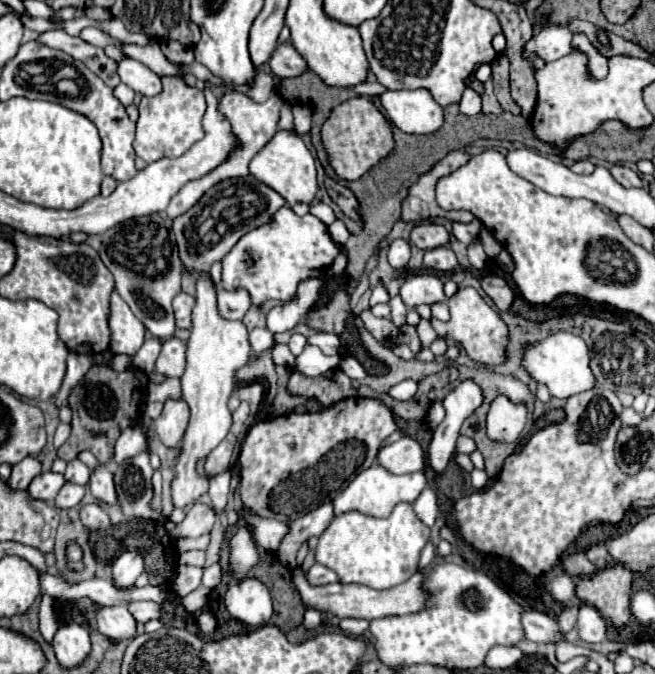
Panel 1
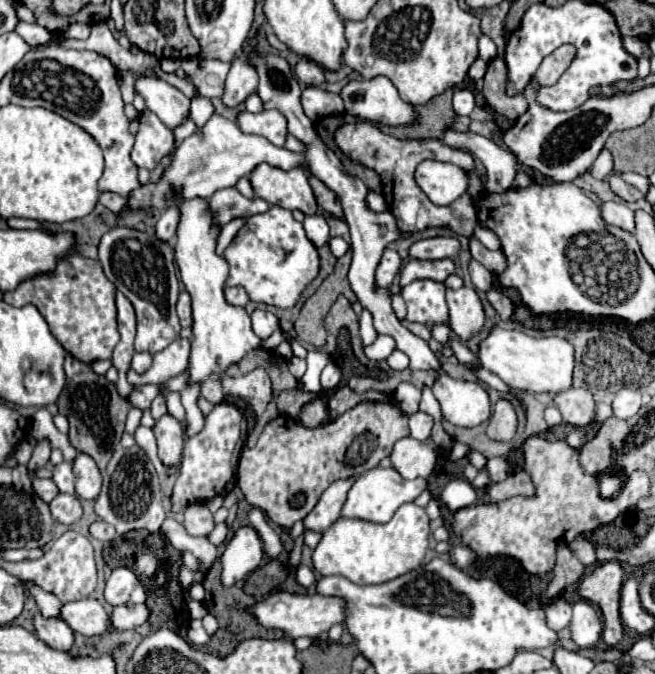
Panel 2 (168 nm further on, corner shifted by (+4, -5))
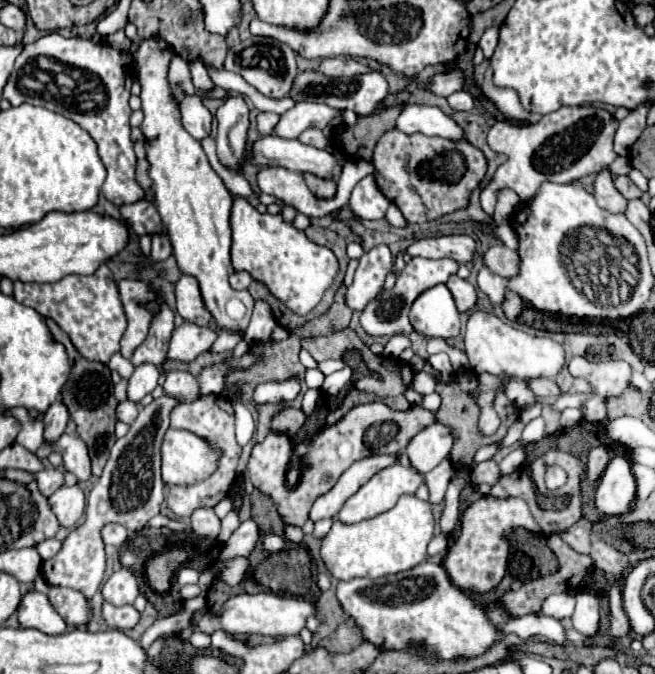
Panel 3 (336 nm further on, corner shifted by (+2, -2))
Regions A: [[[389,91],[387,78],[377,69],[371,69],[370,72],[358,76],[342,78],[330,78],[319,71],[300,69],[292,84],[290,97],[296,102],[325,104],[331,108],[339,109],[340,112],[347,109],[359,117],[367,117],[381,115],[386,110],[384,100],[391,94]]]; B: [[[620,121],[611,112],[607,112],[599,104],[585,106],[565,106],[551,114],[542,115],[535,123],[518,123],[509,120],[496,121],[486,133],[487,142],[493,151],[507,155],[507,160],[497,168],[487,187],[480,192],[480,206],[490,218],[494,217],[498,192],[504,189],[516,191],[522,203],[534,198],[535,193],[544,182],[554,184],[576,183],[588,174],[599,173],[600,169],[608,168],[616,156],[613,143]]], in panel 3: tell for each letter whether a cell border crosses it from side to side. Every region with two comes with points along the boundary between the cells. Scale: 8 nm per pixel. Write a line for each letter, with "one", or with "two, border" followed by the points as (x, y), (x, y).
A: one
B: one

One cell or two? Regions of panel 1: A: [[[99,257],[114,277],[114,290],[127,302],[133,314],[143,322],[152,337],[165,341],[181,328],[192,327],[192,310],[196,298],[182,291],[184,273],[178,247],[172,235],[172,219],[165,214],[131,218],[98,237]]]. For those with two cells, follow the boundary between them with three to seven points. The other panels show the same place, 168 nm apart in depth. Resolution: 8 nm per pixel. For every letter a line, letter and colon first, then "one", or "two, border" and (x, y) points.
A: two, border (181, 290), (172, 299), (171, 303), (175, 327), (178, 330)

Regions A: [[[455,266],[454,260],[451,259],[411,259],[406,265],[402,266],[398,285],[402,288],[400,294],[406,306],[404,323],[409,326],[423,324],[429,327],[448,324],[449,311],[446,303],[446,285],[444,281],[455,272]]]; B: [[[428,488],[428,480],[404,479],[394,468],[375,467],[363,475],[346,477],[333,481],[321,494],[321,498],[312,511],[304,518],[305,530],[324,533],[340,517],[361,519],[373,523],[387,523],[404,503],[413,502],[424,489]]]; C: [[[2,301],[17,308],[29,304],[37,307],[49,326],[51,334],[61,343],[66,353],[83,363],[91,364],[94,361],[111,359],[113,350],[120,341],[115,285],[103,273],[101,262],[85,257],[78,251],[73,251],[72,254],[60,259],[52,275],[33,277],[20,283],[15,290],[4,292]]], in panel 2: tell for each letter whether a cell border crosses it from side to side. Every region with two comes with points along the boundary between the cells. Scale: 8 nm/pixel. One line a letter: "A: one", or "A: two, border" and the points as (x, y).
A: two, border (443, 283), (425, 278), (413, 280), (402, 288)
B: two, border (356, 478), (342, 504), (342, 515)
C: one

